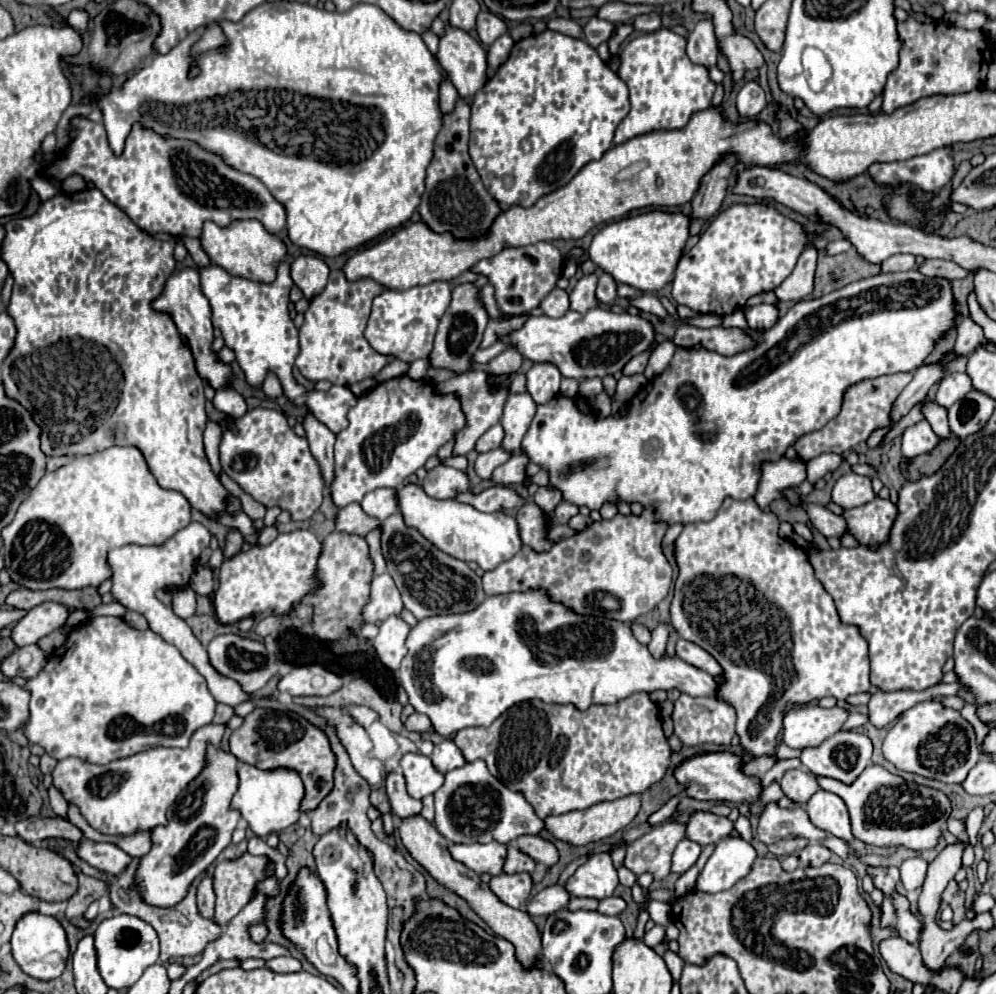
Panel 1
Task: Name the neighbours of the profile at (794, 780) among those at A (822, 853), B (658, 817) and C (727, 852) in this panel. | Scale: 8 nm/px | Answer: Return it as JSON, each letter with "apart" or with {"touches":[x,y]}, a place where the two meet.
{"A":"apart","B":"apart","C":"apart"}

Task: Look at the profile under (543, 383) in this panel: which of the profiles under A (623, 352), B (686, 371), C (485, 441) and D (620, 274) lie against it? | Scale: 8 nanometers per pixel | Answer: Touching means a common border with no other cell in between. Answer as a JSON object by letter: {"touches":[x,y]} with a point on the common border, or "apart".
{"A":{"touches":[552,364]},"B":{"touches":[549,400]},"C":"apart","D":"apart"}

